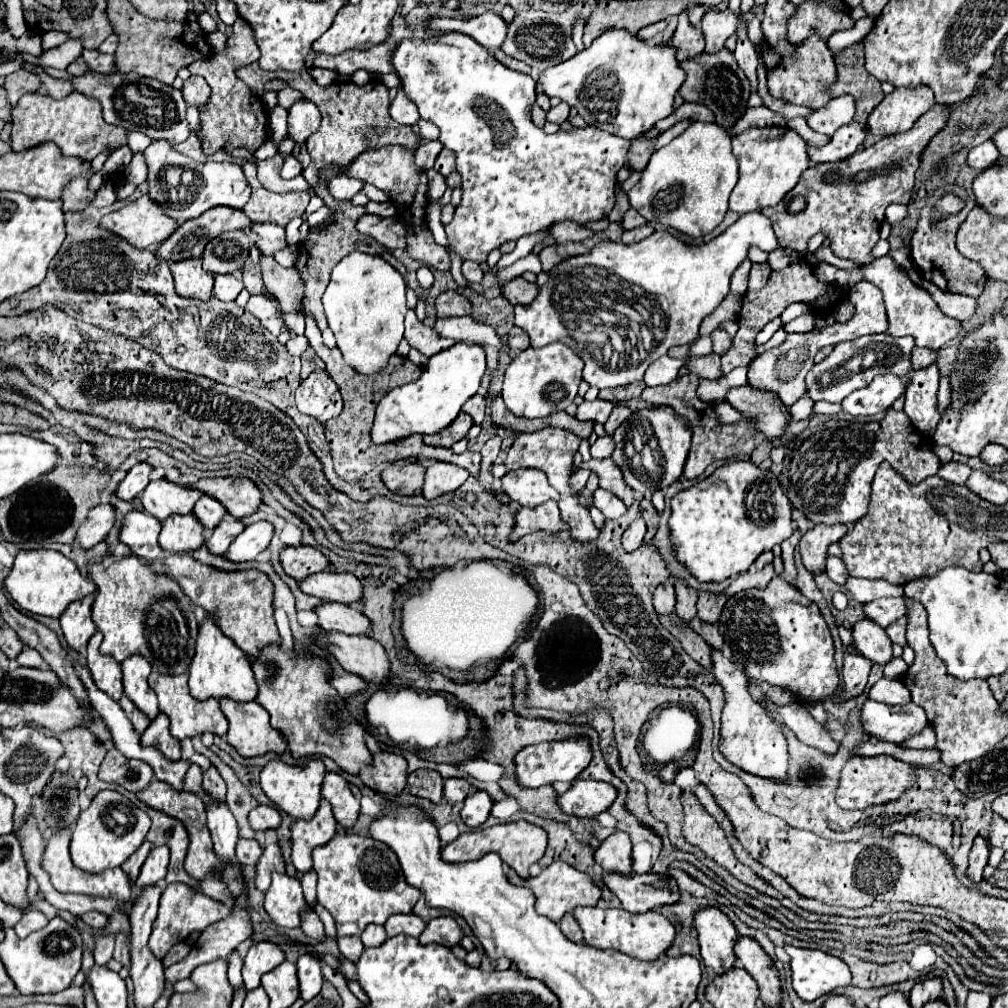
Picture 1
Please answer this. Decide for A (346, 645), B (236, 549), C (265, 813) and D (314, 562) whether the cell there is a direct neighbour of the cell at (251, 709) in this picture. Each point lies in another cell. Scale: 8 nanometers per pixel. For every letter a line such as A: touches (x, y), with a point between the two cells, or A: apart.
A: apart
B: apart
C: apart
D: apart

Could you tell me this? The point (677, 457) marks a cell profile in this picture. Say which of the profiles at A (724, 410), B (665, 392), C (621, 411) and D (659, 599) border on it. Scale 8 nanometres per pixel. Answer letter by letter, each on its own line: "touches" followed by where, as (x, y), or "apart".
A: apart
B: touches (690, 428)
C: touches (621, 422)
D: apart

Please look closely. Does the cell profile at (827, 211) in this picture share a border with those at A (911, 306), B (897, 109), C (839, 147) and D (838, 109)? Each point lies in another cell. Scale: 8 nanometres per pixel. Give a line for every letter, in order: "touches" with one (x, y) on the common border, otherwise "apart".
A: touches (849, 259)
B: touches (913, 124)
C: touches (837, 160)
D: apart

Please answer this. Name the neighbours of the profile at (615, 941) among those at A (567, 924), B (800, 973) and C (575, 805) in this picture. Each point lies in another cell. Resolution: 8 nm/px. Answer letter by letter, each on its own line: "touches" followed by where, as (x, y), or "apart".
A: touches (578, 925)
B: apart
C: apart

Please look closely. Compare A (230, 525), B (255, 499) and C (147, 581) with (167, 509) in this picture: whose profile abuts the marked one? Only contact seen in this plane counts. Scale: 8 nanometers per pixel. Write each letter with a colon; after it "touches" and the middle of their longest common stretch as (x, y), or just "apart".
A: apart
B: touches (198, 489)
C: apart

